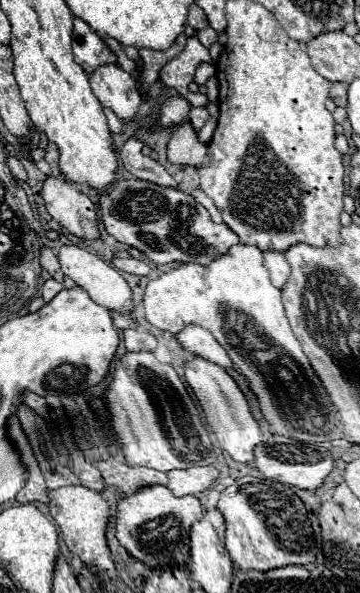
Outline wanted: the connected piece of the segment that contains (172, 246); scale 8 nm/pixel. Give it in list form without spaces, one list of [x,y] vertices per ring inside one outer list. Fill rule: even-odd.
[[[131,178],[115,182],[109,192],[101,194],[99,208],[105,230],[115,240],[143,250],[155,264],[179,260],[207,266],[239,242],[237,234],[225,224],[215,224],[209,212],[193,196],[145,180]]]

